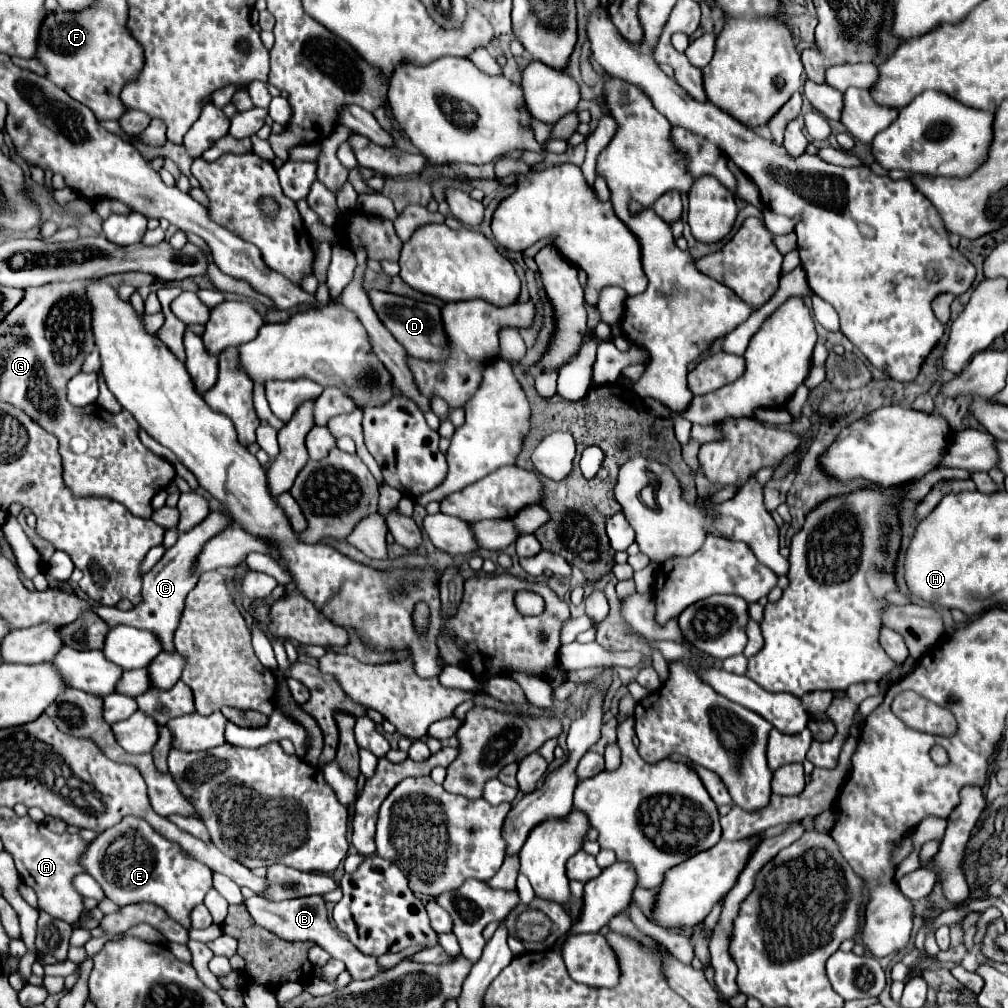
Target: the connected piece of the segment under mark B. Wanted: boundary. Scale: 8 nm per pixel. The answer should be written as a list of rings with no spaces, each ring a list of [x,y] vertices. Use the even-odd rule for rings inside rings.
[[[322,896],[294,898],[294,900],[284,900],[278,904],[264,902],[262,898],[248,898],[244,902],[246,902],[248,912],[254,916],[254,920],[260,926],[264,926],[266,930],[274,932],[276,936],[280,936],[284,940],[310,940],[310,942],[322,946],[332,958],[338,958],[346,964],[346,970],[352,974],[354,980],[368,980],[368,978],[374,978],[380,972],[384,972],[382,966],[376,966],[378,962],[374,956],[366,956],[366,954],[358,952],[358,948],[354,948],[354,944],[350,944],[348,939],[328,922],[328,910],[326,910],[326,902]]]

